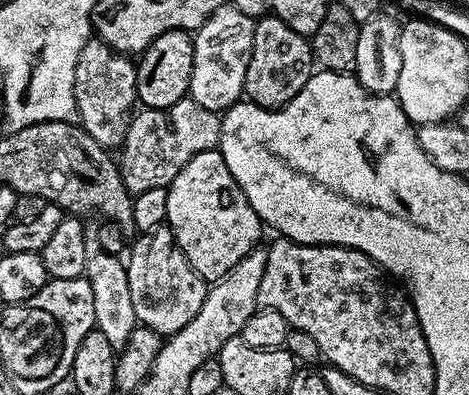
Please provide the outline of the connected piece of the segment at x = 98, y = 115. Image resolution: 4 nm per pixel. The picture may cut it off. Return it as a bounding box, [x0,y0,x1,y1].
[75,37,138,149]

